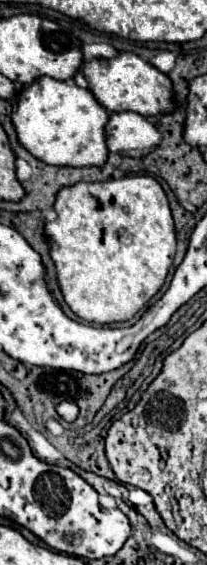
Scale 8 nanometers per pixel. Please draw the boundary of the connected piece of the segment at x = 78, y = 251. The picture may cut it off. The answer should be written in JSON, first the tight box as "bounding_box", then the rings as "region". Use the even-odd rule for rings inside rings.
{"bounding_box":[46,175,176,325],"region":[[[136,175],[136,177],[122,177],[122,179],[108,179],[102,183],[76,183],[72,187],[64,187],[58,191],[58,199],[54,205],[58,219],[52,223],[46,223],[46,237],[50,235],[52,247],[50,247],[50,257],[56,263],[56,271],[58,271],[58,283],[62,289],[62,295],[66,299],[66,303],[70,305],[70,309],[80,317],[86,319],[90,323],[100,323],[100,325],[110,325],[110,323],[124,323],[128,319],[132,319],[164,285],[168,269],[174,261],[174,253],[176,253],[176,231],[174,231],[174,219],[170,213],[170,205],[168,205],[168,197],[164,193],[164,189],[160,187],[160,183],[156,179],[152,179],[150,175]]]}

